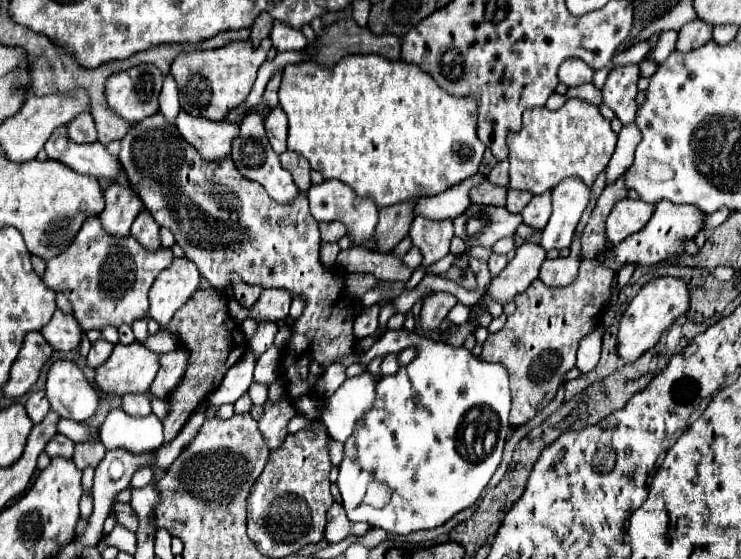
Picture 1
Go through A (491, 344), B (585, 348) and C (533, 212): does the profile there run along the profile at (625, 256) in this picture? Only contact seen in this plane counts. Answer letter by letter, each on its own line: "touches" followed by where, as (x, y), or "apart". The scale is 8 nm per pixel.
A: touches (603, 261)
B: apart
C: apart

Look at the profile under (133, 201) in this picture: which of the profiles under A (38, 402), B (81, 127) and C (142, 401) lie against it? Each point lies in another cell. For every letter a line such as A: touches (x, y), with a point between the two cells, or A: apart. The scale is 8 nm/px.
A: apart
B: apart
C: apart

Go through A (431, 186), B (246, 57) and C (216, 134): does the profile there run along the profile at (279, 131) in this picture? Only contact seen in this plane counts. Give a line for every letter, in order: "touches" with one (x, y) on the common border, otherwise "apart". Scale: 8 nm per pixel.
A: touches (287, 125)
B: apart
C: apart

